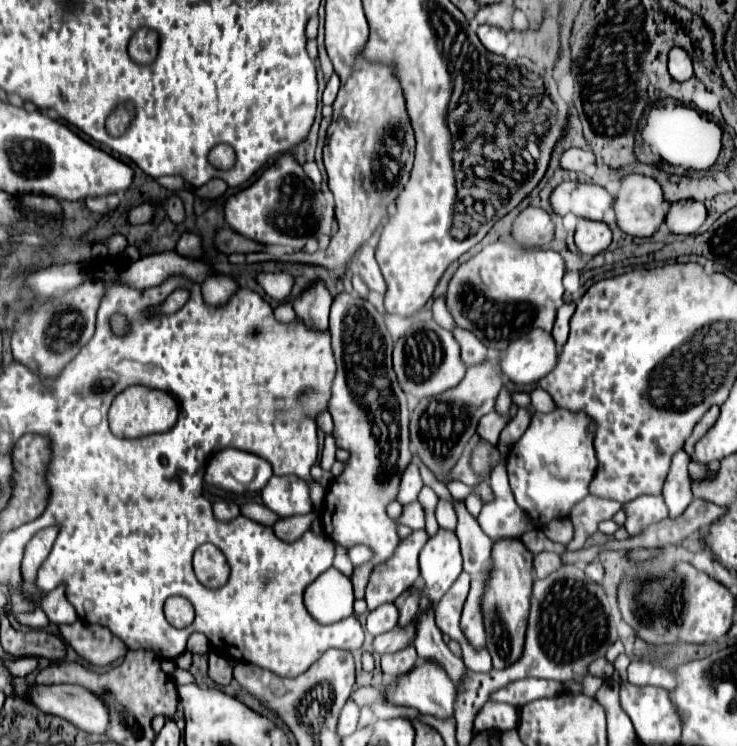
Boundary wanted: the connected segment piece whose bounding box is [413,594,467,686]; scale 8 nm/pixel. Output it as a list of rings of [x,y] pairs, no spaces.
[[[421,594],[421,598],[419,598],[417,634],[413,638],[413,646],[417,648],[417,654],[421,660],[431,660],[431,662],[443,666],[455,686],[463,684],[467,666],[443,642],[443,634],[435,624],[435,608],[425,594]]]

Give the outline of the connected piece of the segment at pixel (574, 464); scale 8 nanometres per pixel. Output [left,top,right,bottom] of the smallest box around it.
[507,408,597,528]

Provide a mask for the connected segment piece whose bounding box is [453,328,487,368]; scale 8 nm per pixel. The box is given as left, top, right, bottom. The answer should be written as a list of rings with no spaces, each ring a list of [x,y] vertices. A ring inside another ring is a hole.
[[[457,328],[453,332],[453,336],[457,338],[457,342],[461,346],[461,358],[467,368],[483,364],[487,360],[487,348],[477,340],[477,336],[473,336],[471,332],[461,330],[461,328]]]

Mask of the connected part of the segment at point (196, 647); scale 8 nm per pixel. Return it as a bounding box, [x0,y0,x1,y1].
[187,634,209,654]

